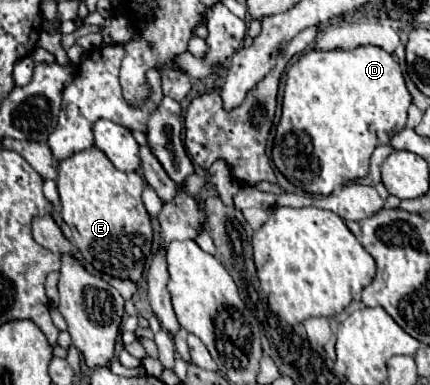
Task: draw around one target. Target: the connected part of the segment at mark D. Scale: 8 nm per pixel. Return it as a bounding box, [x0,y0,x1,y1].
[273,45,411,195]

